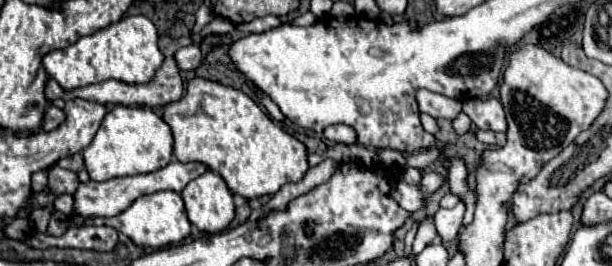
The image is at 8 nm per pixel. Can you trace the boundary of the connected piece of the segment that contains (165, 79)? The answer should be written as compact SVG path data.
M169 33L161 35L159 37L159 47L165 55L165 61L163 65L157 69L155 77L149 81L149 83L143 83L143 85L129 85L129 83L123 83L123 81L103 81L103 83L97 83L97 85L87 85L87 87L79 87L79 89L73 89L73 91L65 91L53 77L47 79L47 85L45 85L45 97L49 101L55 101L55 99L63 99L63 101L69 101L69 99L87 99L87 101L95 101L95 103L101 103L101 105L143 105L143 107L161 107L161 105L167 105L171 101L177 101L181 95L183 95L183 81L179 77L179 69L173 61L173 55L179 47L183 45L187 46L192 43L190 36L181 37L181 39L173 39Z

